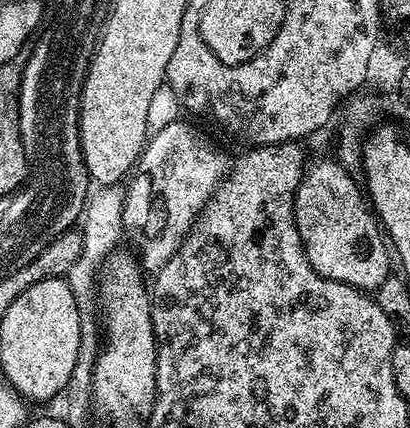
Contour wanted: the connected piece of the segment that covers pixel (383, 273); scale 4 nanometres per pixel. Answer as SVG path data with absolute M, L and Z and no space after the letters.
M336 160L317 161L314 165L312 162L302 177L297 195L293 199L293 214L297 220L297 230L305 254L316 273L362 291L376 291L391 276L390 246L383 236L382 226L374 210L367 204L362 186L357 186L349 177L352 177L350 170L344 169Z

